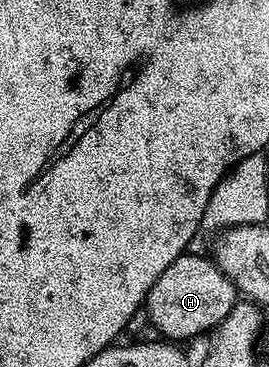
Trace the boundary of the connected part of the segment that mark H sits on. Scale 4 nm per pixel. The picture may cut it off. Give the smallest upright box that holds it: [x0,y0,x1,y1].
[145,254,237,342]

